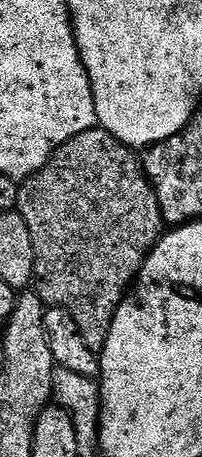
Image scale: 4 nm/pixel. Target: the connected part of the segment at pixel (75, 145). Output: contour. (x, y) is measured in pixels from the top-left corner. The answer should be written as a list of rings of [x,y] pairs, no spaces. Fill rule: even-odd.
[[[100,126],[84,130],[84,134],[76,134],[76,138],[57,148],[39,172],[21,181],[16,211],[24,218],[28,234],[32,234],[33,291],[43,304],[68,310],[76,318],[76,326],[80,326],[88,350],[101,354],[108,342],[116,310],[137,281],[146,255],[164,235],[160,202],[142,169],[139,153]]]

